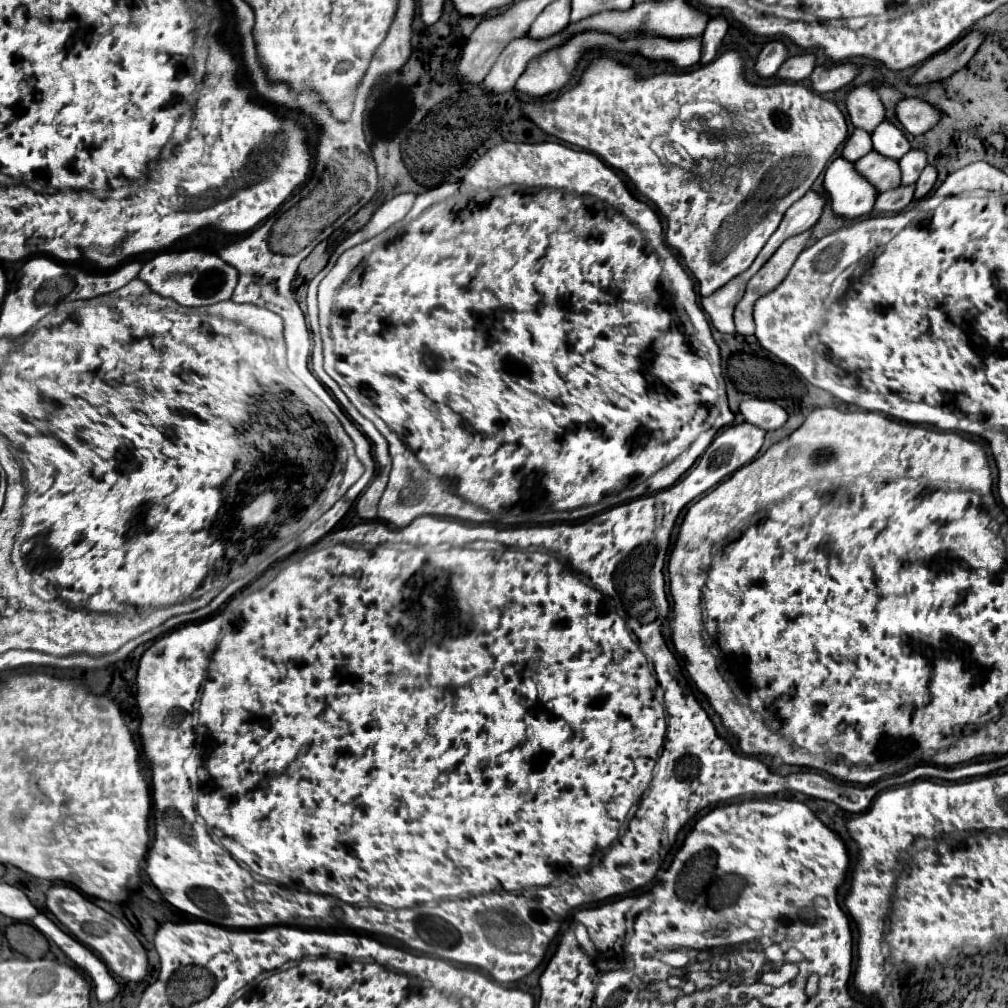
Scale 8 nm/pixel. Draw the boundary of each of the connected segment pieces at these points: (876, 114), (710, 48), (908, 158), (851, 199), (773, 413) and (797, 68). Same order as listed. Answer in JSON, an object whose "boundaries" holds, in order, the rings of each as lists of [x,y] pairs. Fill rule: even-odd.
{"boundaries":[[[[857,87],[847,97],[847,113],[853,127],[871,133],[883,119],[885,107],[871,87]]],[[[719,15],[719,17],[715,17],[715,19],[711,19],[709,23],[707,23],[707,29],[703,31],[703,37],[701,37],[701,59],[699,59],[699,65],[707,65],[713,57],[715,57],[715,53],[717,53],[717,47],[719,47],[719,43],[721,43],[721,39],[725,37],[725,33],[727,33],[727,21],[725,21],[725,17],[723,15]]],[[[909,151],[899,159],[899,169],[901,169],[901,185],[913,185],[923,167],[927,165],[925,153],[923,151]]],[[[841,157],[827,167],[823,189],[827,193],[829,207],[843,219],[867,215],[877,197],[875,187],[855,173],[855,165]]],[[[757,397],[745,399],[739,405],[739,413],[747,423],[757,425],[763,431],[779,429],[787,421],[787,411],[771,399],[757,399]]],[[[795,55],[789,57],[777,71],[777,77],[783,81],[803,81],[811,75],[815,67],[815,55]]]]}

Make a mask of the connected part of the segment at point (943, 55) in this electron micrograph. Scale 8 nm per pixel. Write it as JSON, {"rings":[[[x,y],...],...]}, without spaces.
{"rings":[[[969,33],[957,43],[953,43],[949,49],[933,55],[927,59],[909,79],[909,85],[925,85],[931,81],[941,81],[959,71],[969,63],[969,59],[975,55],[983,41],[981,33]]]}

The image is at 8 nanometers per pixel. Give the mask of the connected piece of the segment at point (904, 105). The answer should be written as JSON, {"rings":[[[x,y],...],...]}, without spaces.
{"rings":[[[921,99],[899,101],[895,107],[895,115],[901,127],[911,135],[921,135],[939,121],[939,111]]]}

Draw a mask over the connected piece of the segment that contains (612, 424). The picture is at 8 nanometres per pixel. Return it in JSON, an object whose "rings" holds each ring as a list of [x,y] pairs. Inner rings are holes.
{"rings":[[[503,141],[491,147],[485,155],[481,155],[469,167],[464,179],[442,183],[417,195],[414,206],[405,215],[403,225],[399,224],[396,229],[392,228],[376,235],[373,239],[345,251],[337,259],[333,271],[319,285],[318,308],[324,370],[331,371],[331,363],[337,363],[337,371],[349,383],[349,385],[339,385],[341,390],[351,399],[355,407],[359,407],[359,411],[367,419],[375,423],[381,435],[389,441],[393,469],[391,469],[389,485],[379,503],[379,519],[393,523],[395,527],[407,527],[415,517],[421,517],[421,515],[437,515],[437,517],[453,517],[461,521],[471,521],[471,523],[487,523],[487,519],[491,519],[491,513],[501,515],[505,511],[507,511],[507,525],[572,522],[586,519],[585,517],[592,517],[595,513],[601,513],[614,505],[663,491],[671,487],[673,483],[677,483],[679,477],[709,447],[715,433],[721,427],[731,425],[735,419],[735,415],[727,407],[725,380],[721,377],[719,347],[711,337],[711,327],[707,323],[705,313],[697,305],[692,277],[680,263],[676,252],[669,249],[663,239],[663,227],[659,217],[647,203],[635,199],[625,187],[625,181],[597,155],[589,151],[575,151],[561,143],[529,145],[529,143]],[[357,393],[361,393],[365,401],[373,405],[373,409],[367,407]]]}

